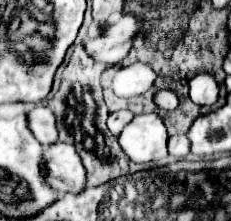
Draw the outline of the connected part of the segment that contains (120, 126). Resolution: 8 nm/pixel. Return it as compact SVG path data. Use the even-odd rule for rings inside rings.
M118 110L118 112L110 114L110 118L108 118L108 128L114 132L114 136L118 136L132 118L134 118L134 114L132 114L130 110Z

